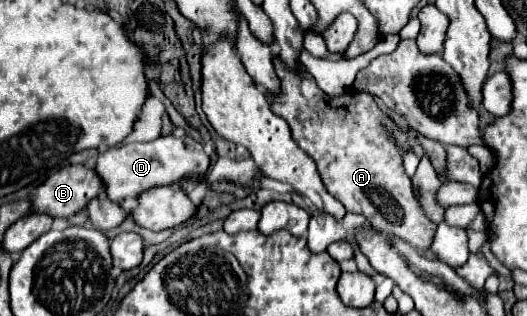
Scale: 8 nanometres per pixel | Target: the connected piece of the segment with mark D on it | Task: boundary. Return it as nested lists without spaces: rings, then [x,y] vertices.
[[[166,135],[166,137],[158,137],[156,141],[150,141],[150,143],[130,143],[130,145],[122,145],[122,147],[114,147],[114,149],[110,147],[108,151],[98,155],[94,171],[104,183],[106,197],[112,201],[120,201],[117,203],[129,215],[136,208],[138,195],[144,189],[170,185],[170,183],[178,181],[180,177],[188,175],[190,171],[202,175],[202,173],[206,173],[208,165],[210,165],[210,159],[204,153],[202,143],[198,143],[190,137],[178,139],[178,137]]]

